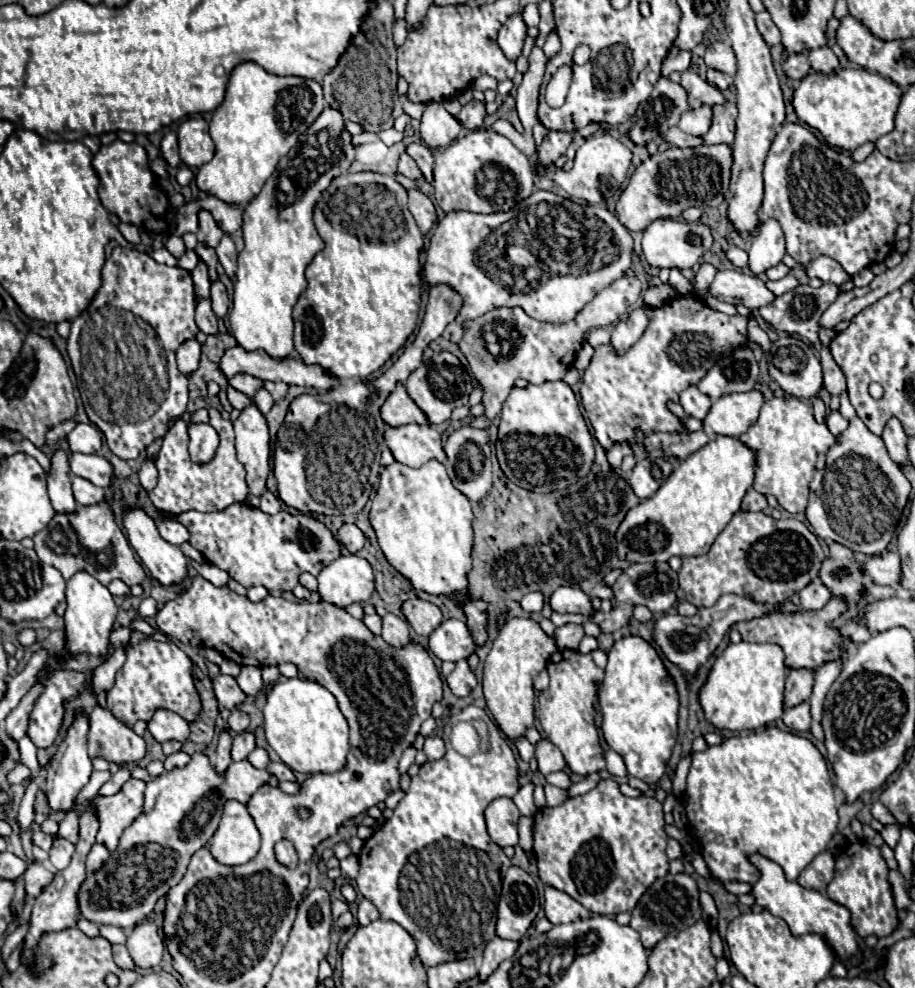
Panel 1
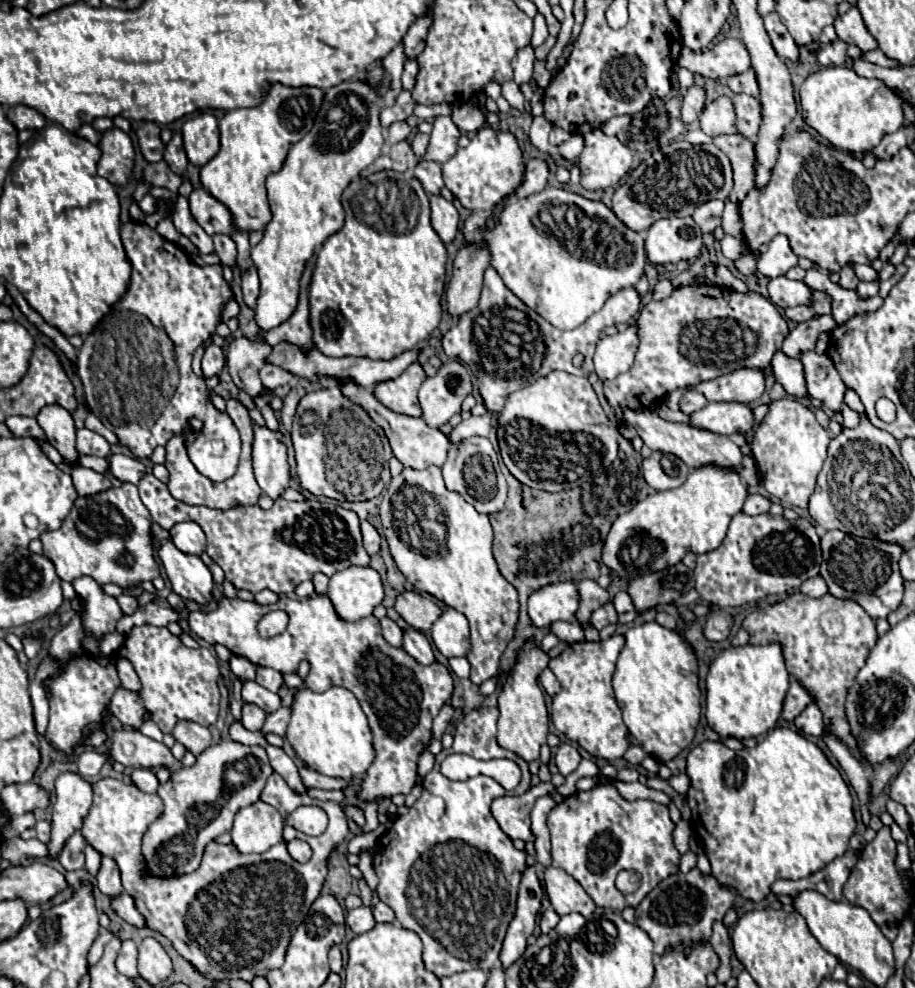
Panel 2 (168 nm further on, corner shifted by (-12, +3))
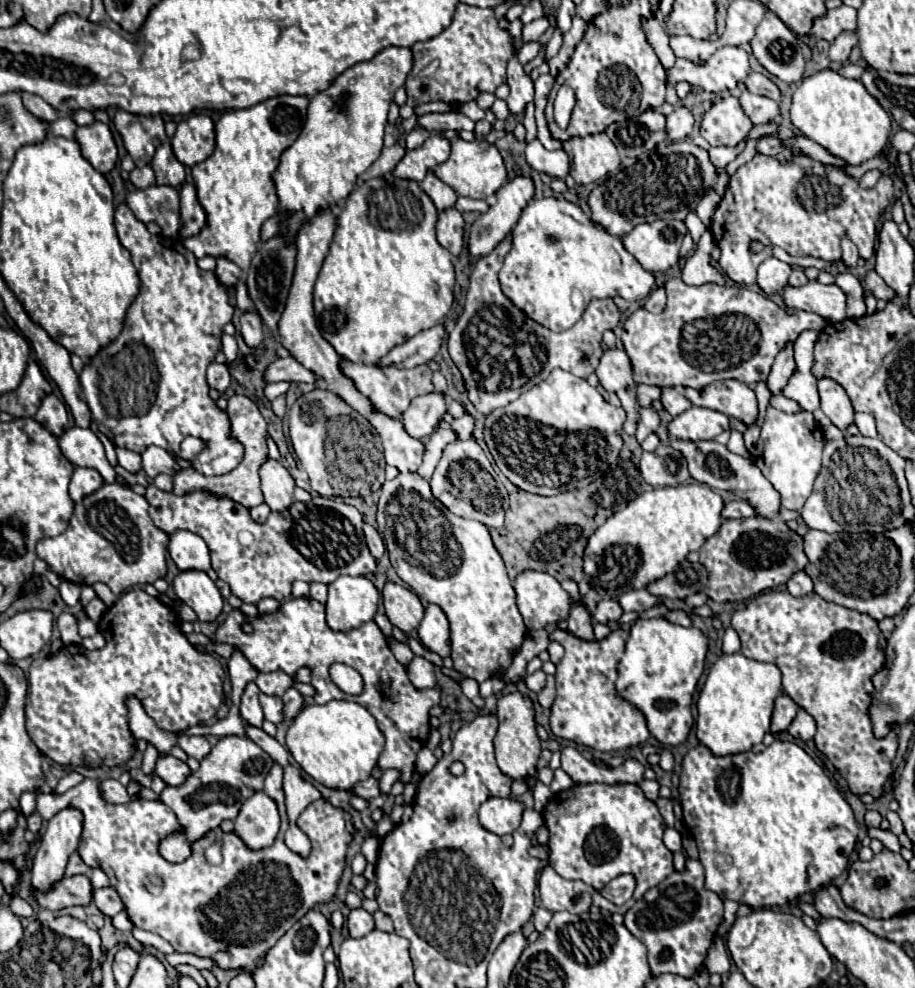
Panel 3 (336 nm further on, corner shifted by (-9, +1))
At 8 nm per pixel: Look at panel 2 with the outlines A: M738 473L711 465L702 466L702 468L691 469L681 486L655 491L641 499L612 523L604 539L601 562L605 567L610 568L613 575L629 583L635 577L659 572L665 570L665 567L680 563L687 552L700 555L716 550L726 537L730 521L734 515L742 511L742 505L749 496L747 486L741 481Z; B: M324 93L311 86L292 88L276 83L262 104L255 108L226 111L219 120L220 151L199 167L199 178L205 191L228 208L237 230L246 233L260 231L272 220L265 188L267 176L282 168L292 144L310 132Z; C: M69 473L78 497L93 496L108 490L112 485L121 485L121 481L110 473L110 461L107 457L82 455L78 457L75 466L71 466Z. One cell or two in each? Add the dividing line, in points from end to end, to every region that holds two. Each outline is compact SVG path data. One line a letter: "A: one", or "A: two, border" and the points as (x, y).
A: one
B: one
C: two, border (75, 465), (90, 467), (99, 473), (103, 473), (112, 484)

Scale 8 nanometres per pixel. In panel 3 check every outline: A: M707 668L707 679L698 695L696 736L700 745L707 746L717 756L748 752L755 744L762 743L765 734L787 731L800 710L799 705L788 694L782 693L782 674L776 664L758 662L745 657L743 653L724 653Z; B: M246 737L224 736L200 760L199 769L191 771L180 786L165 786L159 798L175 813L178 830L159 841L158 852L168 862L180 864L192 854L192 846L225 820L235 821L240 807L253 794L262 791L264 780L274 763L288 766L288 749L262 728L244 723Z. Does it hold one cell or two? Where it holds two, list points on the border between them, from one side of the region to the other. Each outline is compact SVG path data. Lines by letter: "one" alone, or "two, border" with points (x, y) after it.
A: two, border (781, 692), (774, 700), (770, 717), (770, 731)
B: two, border (246, 737), (248, 736), (252, 739), (274, 762)

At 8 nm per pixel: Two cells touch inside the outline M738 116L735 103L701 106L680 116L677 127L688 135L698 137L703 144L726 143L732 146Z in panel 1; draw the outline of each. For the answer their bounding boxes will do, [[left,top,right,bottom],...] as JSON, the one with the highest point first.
[[699,102,738,146],[677,106,713,138]]

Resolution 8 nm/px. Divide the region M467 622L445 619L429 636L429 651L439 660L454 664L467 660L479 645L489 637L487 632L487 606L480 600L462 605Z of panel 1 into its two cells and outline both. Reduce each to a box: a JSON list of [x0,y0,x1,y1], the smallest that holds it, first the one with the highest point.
[[462,600,489,645],[429,619,477,662]]

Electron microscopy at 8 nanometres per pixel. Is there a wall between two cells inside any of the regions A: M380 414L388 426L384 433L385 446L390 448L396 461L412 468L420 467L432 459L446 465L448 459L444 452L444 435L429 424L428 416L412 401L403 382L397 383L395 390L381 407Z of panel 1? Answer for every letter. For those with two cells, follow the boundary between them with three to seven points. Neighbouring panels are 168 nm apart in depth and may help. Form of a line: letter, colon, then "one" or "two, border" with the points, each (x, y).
A: two, border (428, 425), (408, 423), (401, 426), (388, 427)

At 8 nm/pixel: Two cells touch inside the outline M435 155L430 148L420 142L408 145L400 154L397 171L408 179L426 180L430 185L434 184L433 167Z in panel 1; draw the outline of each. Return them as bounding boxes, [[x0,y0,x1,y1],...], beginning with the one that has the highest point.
[[405,142,435,185],[397,151,423,180]]

